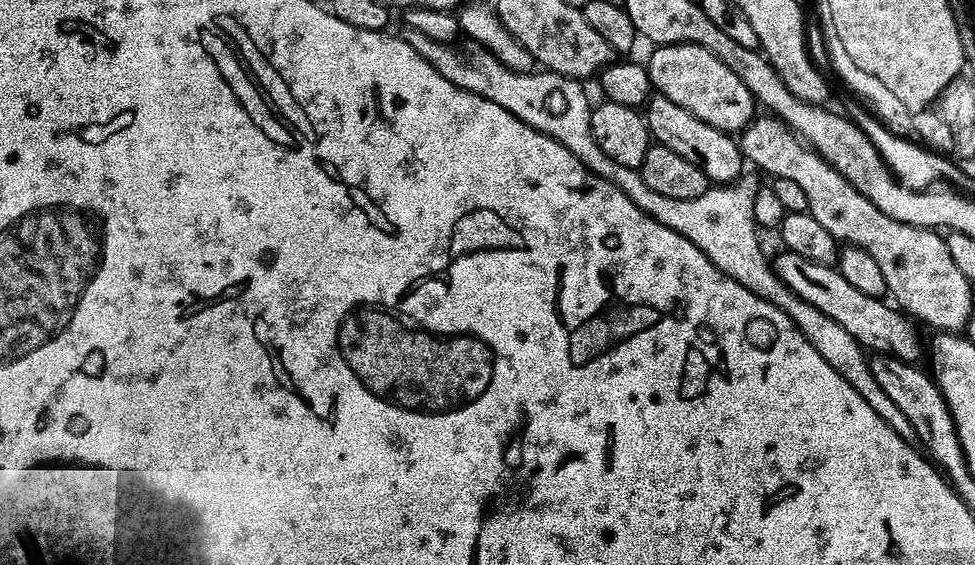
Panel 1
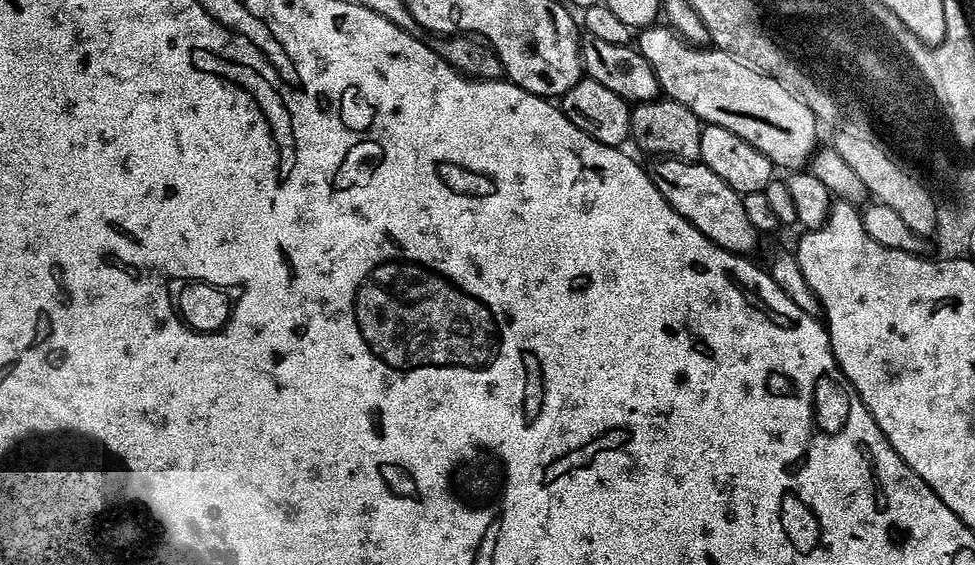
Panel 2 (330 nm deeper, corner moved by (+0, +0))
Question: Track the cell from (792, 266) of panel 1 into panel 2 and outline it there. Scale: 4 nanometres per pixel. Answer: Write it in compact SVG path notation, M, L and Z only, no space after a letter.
M656 158L651 163L652 168L647 169L648 177L681 221L694 225L705 240L717 248L725 248L730 254L749 254L755 250L758 233L750 226L750 218L746 218L741 193L726 186L714 170L695 160Z

